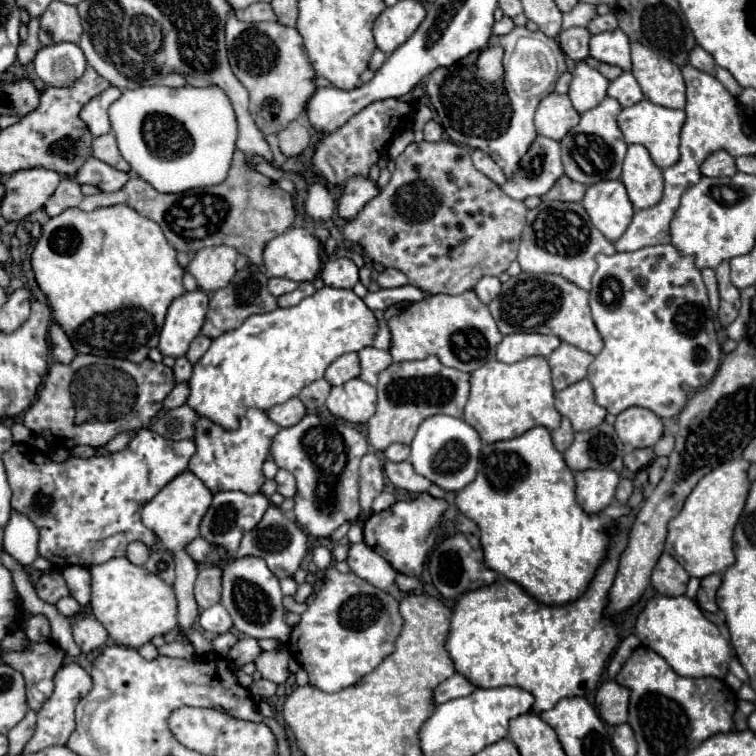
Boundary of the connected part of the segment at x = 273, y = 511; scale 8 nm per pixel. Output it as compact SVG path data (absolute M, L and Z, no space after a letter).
M270 505L266 509L262 521L256 525L256 529L252 529L244 535L236 557L244 557L244 555L264 557L266 563L268 563L268 569L278 579L282 579L282 577L292 577L296 573L302 559L306 557L306 551L308 551L308 535L304 533L304 529L300 529L300 525L292 519L292 515L288 515L286 511L280 511L278 507Z

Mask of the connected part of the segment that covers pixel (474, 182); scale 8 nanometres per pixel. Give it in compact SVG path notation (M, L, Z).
M452 141L410 143L396 159L390 183L374 197L352 221L346 223L344 235L364 247L366 257L382 267L400 269L412 285L428 295L460 295L474 289L476 281L486 275L500 275L518 255L522 229L528 207L524 201L508 197L494 181L484 177L470 159L466 147Z

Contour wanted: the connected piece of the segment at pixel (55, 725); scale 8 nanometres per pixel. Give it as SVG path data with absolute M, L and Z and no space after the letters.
M66 663L62 665L62 669L56 673L54 677L54 693L50 695L50 699L42 705L42 709L36 713L38 721L36 721L36 731L32 735L32 739L26 743L22 753L34 753L52 745L66 745L72 729L74 729L74 709L76 709L76 701L80 701L80 697L84 697L84 693L88 693L88 689L92 689L92 679L90 675L76 663Z

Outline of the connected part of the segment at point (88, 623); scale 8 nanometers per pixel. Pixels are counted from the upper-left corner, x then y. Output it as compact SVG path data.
M96 617L78 619L72 625L72 629L74 629L74 641L82 649L82 653L100 649L108 641L108 633L106 633L104 625L100 625L100 621L96 621Z

